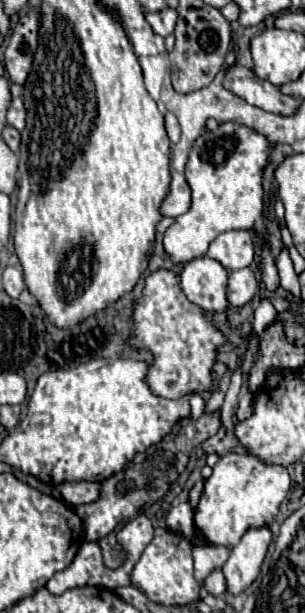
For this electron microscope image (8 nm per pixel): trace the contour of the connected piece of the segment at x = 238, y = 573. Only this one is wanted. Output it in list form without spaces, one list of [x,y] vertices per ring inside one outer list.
[[[269,525],[247,529],[247,533],[231,549],[231,555],[223,565],[223,575],[227,579],[229,593],[237,595],[257,579],[269,543],[271,543]]]

